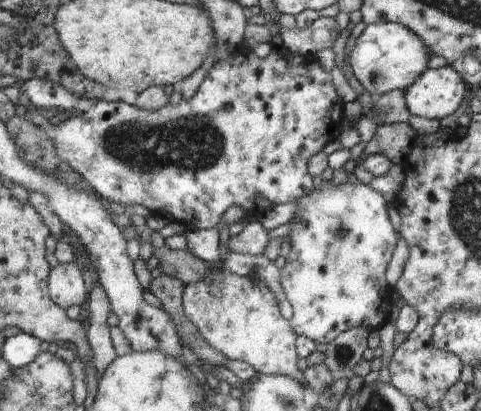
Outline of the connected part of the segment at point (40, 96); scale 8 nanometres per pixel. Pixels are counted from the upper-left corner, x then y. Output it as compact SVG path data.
M29 79L19 84L19 88L38 109L57 108L57 110L69 112L83 98L74 95L62 86L44 81L43 79Z

